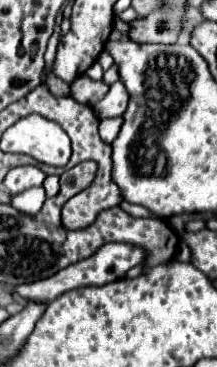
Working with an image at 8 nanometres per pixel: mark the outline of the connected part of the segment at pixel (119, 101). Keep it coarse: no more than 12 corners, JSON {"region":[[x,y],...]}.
{"region":[[121,82],[111,84],[95,106],[99,118],[121,116],[129,94]]}

